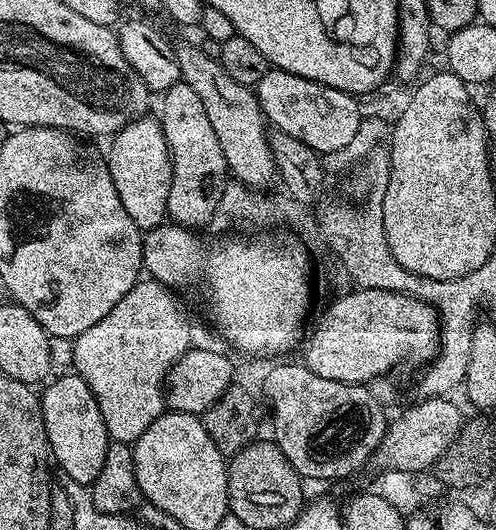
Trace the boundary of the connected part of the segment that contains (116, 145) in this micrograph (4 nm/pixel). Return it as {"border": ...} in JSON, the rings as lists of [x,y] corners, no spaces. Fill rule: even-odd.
{"border":[[[144,114],[138,120],[131,120],[120,132],[110,137],[111,156],[106,157],[109,174],[113,178],[113,186],[117,186],[117,194],[121,194],[121,203],[129,213],[129,218],[141,230],[156,228],[168,219],[167,199],[171,185],[171,155],[165,142],[163,126],[154,115]]]}

